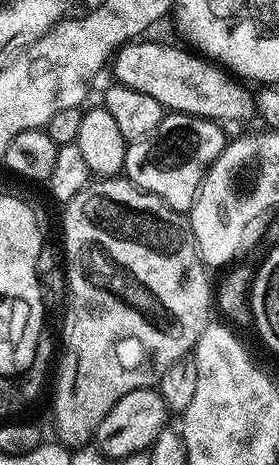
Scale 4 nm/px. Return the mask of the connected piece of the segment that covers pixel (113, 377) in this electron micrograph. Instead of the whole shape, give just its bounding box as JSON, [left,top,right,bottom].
[55,176,213,448]

